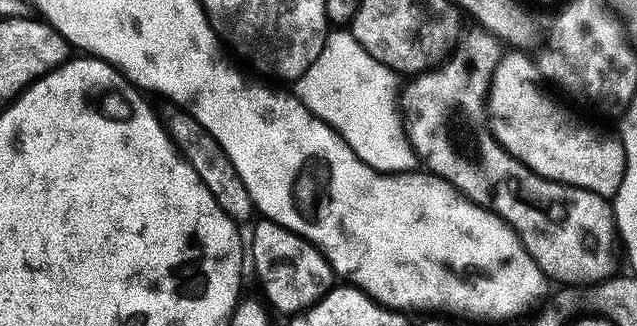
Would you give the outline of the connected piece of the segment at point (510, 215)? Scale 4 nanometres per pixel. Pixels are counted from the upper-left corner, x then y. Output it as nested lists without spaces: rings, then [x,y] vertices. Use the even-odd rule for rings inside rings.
[[[473,29],[459,40],[454,55],[452,50],[441,64],[413,75],[403,90],[401,87],[400,118],[404,123],[410,147],[417,154],[419,163],[429,173],[442,178],[468,201],[475,202],[485,210],[493,210],[499,218],[503,218],[517,232],[518,239],[522,241],[532,260],[536,260],[547,279],[570,282],[573,278],[583,278],[592,284],[601,283],[616,270],[616,223],[611,203],[590,190],[581,190],[579,186],[566,186],[562,182],[541,178],[536,172],[529,170],[520,159],[513,158],[494,138],[490,127],[488,99],[490,82],[493,81],[496,68],[504,55],[504,46],[498,37],[489,31]]]

